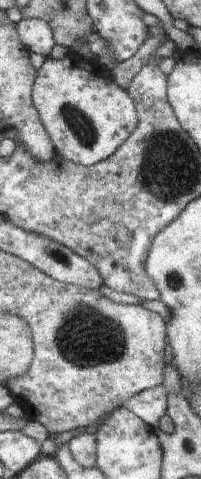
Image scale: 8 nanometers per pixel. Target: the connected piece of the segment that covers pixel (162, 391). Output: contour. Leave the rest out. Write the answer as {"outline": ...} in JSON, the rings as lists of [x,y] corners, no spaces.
{"outline":[[[162,384],[126,399],[120,408],[128,409],[138,419],[142,419],[152,428],[157,429],[160,418],[167,413],[167,398],[168,391]]]}

